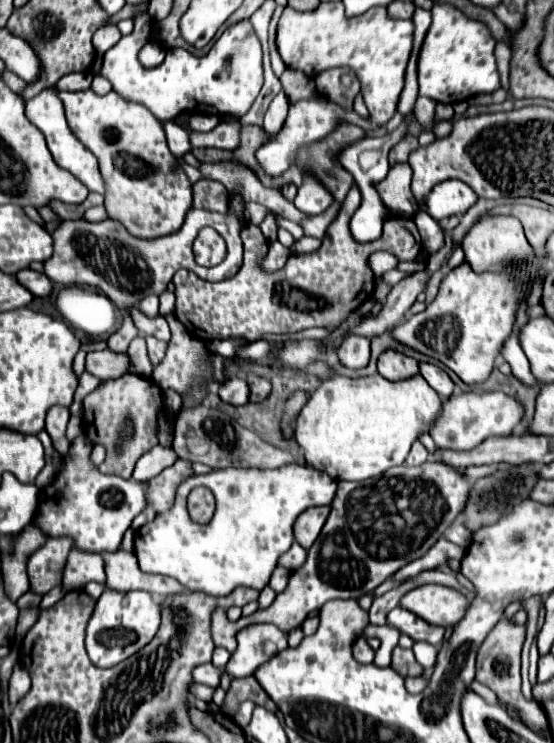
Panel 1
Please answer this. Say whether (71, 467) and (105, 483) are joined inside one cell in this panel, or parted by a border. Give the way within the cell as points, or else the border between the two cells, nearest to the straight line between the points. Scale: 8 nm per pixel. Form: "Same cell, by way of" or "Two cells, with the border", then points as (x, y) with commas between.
Same cell, by way of (88, 474)

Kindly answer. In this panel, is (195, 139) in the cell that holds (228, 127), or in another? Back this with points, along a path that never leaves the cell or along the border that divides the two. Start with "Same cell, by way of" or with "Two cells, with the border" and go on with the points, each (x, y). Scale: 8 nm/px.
Same cell, by way of (214, 135)

